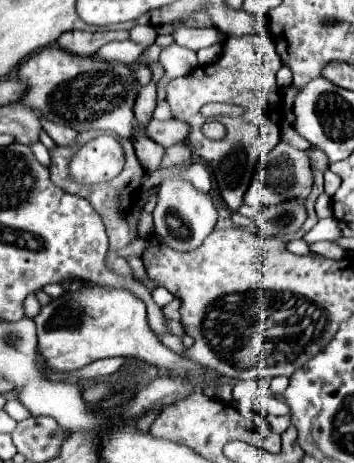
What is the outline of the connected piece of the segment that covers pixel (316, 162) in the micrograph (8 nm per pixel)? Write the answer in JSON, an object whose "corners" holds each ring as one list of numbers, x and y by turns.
{"corners":[[309,146,307,156,309,156,309,162,311,162,311,168,317,168,321,172,325,172,329,168,329,160,327,160,327,156,323,156,323,152,319,152,319,148]]}

